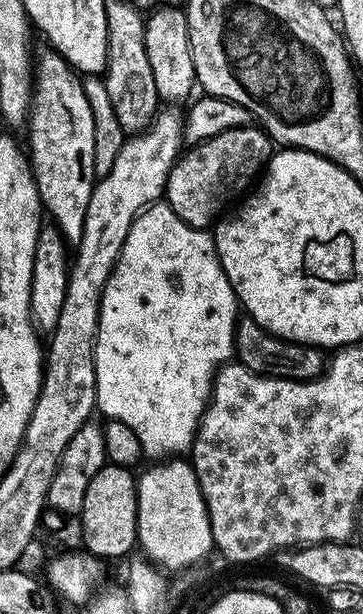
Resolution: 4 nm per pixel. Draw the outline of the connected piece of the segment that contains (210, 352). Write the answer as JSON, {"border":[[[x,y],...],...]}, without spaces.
{"border":[[[164,201],[150,204],[142,214],[134,220],[132,229],[128,229],[128,237],[122,246],[118,264],[106,282],[100,305],[98,318],[98,336],[94,342],[94,364],[96,365],[96,407],[106,414],[107,420],[124,421],[132,433],[136,433],[140,441],[143,456],[150,461],[169,461],[182,457],[194,446],[194,438],[198,432],[198,422],[206,412],[206,404],[210,401],[210,390],[214,387],[214,378],[218,368],[231,362],[234,355],[234,329],[240,318],[240,304],[234,295],[232,285],[220,265],[220,257],[216,253],[213,234],[209,230],[193,227],[176,217],[176,213]]]}

